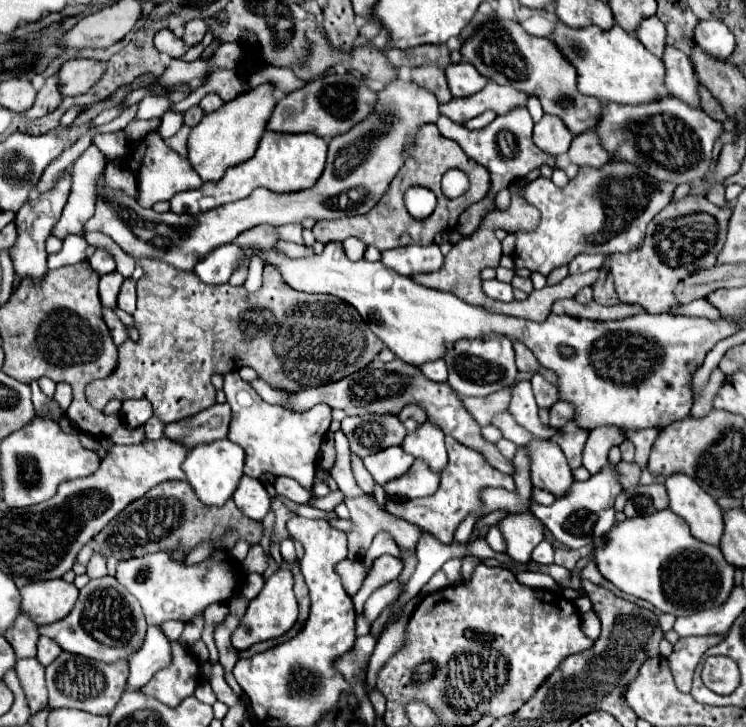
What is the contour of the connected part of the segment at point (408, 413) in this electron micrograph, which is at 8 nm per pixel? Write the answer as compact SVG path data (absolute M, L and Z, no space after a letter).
M406 406L406 408L398 414L398 418L400 418L400 422L404 422L404 420L408 420L408 418L416 420L418 424L424 424L424 422L426 422L426 414L424 414L424 410L420 410L418 406Z

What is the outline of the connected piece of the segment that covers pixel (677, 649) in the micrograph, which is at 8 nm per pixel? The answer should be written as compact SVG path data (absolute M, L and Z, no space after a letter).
M686 636L674 644L674 650L668 656L668 660L670 660L670 668L672 668L672 674L680 692L690 692L692 674L702 654L710 646L716 646L722 638L724 636Z

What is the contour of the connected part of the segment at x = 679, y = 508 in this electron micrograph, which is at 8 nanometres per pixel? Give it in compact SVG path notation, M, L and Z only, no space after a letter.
M684 474L668 476L664 484L670 494L668 508L688 522L692 536L706 544L720 546L724 534L724 510L718 502Z

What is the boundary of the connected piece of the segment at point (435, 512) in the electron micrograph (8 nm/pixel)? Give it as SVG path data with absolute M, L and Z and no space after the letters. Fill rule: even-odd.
M450 436L445 437L445 445L448 453L448 463L446 468L440 474L440 488L426 498L414 498L414 500L386 500L386 510L392 512L396 518L404 518L410 524L422 526L424 530L432 532L440 542L450 544L452 542L452 534L458 528L458 524L468 518L470 514L480 514L480 510L484 508L482 500L480 500L480 492L484 488L504 488L514 492L516 484L514 478L510 474L502 474L498 472L494 466L490 466L478 452L462 446L460 442L456 442Z

